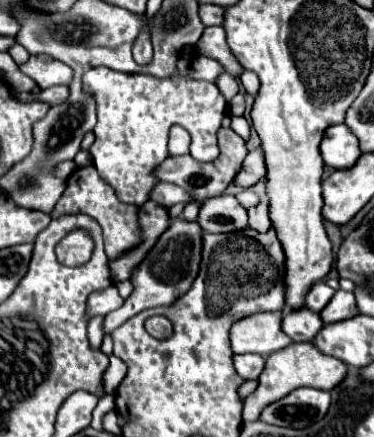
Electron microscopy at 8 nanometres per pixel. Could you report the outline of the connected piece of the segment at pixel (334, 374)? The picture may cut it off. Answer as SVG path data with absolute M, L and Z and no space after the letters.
M291 343L283 351L267 357L267 367L265 367L263 375L259 377L257 391L245 399L243 419L257 421L263 407L283 399L283 395L289 395L291 391L295 391L299 387L315 387L315 389L331 391L347 377L347 371L349 371L349 367L343 361L339 361L331 355L323 355L313 343Z

